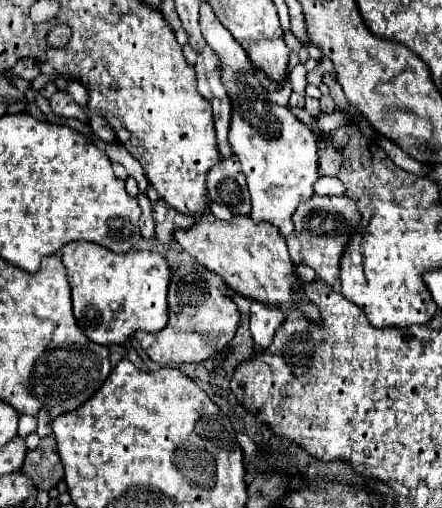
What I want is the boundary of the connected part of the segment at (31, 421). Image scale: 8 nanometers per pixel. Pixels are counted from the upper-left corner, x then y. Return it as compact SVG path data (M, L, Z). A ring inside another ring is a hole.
M21 415L19 417L19 437L25 439L35 429L37 429L37 417L33 417L33 415Z

